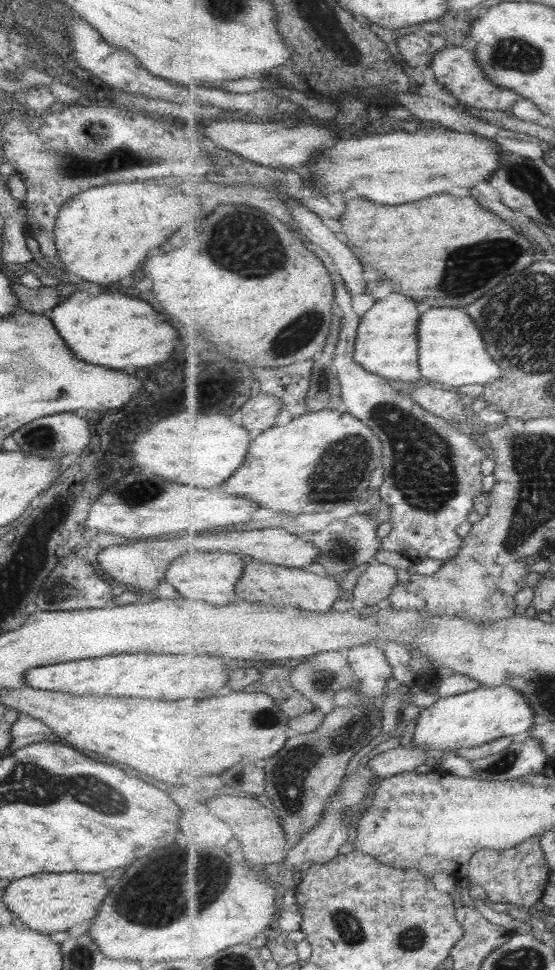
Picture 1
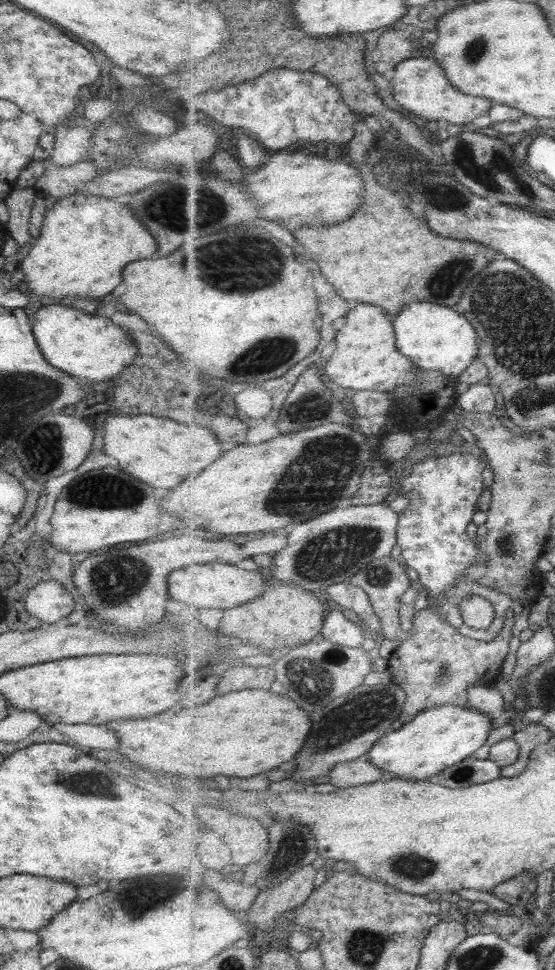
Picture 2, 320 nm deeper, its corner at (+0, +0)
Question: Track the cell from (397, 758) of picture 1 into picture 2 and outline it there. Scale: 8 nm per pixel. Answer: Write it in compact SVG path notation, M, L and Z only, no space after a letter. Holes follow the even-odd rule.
M367 756L335 765L327 775L330 784L337 788L371 784L388 777L387 772L375 766Z

